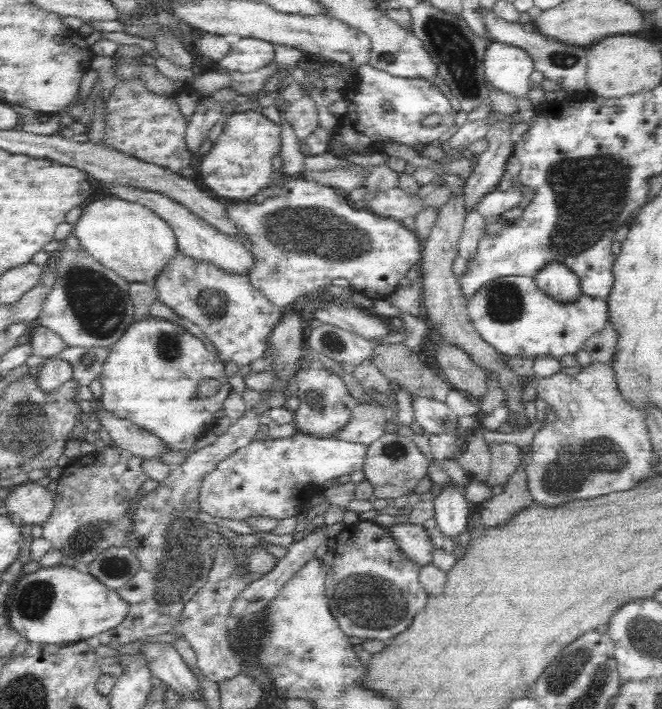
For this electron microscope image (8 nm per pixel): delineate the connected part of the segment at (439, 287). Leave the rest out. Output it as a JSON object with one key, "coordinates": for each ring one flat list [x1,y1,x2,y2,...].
{"coordinates":[[455,188,449,198,449,202,437,212,437,221,433,226,432,232,428,240,424,242,421,250,420,276,422,277,422,315,424,320,432,323,432,326,440,332,442,340,448,343,454,343,458,347,462,347,466,354,470,355,470,359,482,367,486,372,494,373,496,379,500,381,500,387,506,391,507,399,504,406,510,410,506,423,519,426,519,430,523,430,529,426,528,418,525,415,525,408,522,405,522,387,518,375,504,365,500,359,500,353,490,346,478,334,478,331,471,323,467,315,466,295,462,293,460,281,452,272,452,264,458,254,458,240,462,234,464,218,466,216,464,203,464,190,457,194]]}

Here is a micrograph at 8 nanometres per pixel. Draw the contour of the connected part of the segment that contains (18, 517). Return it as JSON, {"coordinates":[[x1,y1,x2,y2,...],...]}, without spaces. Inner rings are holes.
{"coordinates":[[28,482,11,488,5,505,16,523,42,525,50,516,54,501,47,488]]}

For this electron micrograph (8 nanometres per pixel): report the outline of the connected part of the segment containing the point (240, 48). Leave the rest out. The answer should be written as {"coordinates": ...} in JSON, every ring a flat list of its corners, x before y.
{"coordinates":[[240,38,230,46,227,56,218,65,228,71,247,74,270,66,273,60,274,44,258,38]]}

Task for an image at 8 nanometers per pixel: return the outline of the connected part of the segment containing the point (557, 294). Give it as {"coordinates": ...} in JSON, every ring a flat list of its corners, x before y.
{"coordinates":[[552,262,543,266,534,276,534,281,540,290,558,301,578,301,583,295,578,276,560,263]]}

